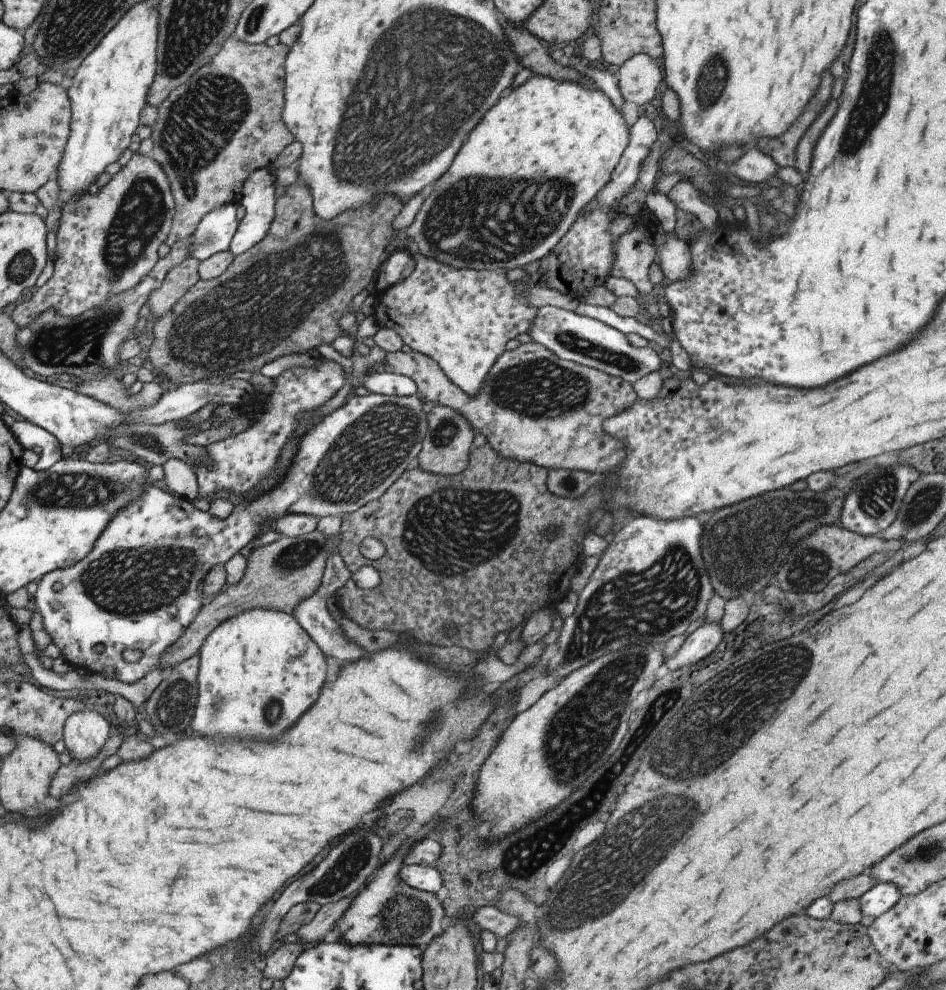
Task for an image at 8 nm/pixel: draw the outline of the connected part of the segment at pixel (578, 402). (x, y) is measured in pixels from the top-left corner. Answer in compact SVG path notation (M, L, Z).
M521 343L512 350L504 350L490 366L478 394L474 397L470 397L455 386L432 358L418 352L386 353L381 366L388 373L410 378L415 383L417 395L427 402L457 411L470 424L472 430L477 430L485 436L491 450L503 458L533 463L546 469L566 468L599 475L601 472L611 470L625 457L622 443L602 429L602 420L634 404L637 396L632 386L622 378L560 359L542 344Z

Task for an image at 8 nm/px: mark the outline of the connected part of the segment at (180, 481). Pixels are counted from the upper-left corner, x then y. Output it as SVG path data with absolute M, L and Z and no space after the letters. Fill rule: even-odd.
M165 459L162 463L163 484L176 497L193 499L198 496L198 484L194 470L179 459Z

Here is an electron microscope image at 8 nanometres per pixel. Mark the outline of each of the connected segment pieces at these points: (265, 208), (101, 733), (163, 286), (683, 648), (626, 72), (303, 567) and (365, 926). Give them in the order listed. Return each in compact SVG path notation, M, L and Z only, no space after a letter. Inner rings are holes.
M257 169L249 174L247 180L243 183L239 204L245 209L245 214L238 221L238 225L228 246L228 250L232 252L233 256L237 256L257 244L268 231L269 225L274 217L275 196L273 190L276 186L275 182L276 178L274 177L273 170Z
M84 708L83 711L67 717L63 725L61 740L71 759L85 763L103 748L105 740L111 734L111 727L101 715Z
M187 257L177 266L170 268L162 278L158 287L151 292L145 304L155 318L166 313L185 291L197 281L197 265L199 261Z
M719 622L717 623L703 623L685 637L684 643L679 646L674 656L665 660L664 663L668 670L673 671L677 668L683 668L683 666L698 663L709 656L716 649L723 636L719 630Z
M641 53L633 55L615 71L619 94L625 102L641 106L657 94L662 72L652 58Z
M315 529L298 537L282 537L267 546L258 547L253 552L246 552L248 559L243 576L235 584L229 585L224 592L217 592L201 605L190 625L165 650L155 668L163 669L167 673L169 668L197 653L210 632L219 624L243 611L269 609L292 612L300 602L308 599L319 588L326 560L334 553L339 554L343 544L341 530L333 536L327 536Z
M429 820L409 840L403 841L400 850L381 867L375 870L371 880L355 894L348 909L336 920L339 935L347 945L407 945L427 946L435 937L445 932L443 906L435 893L425 893L408 887L398 879L398 870L403 866L408 848L429 831L436 832L442 821ZM399 863L402 866L398 866Z

